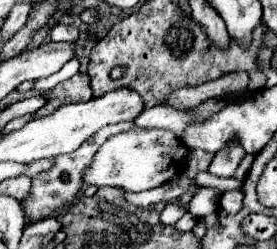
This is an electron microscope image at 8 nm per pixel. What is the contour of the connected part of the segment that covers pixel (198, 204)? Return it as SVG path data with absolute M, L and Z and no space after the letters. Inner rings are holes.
M202 186L198 188L198 192L192 196L190 204L188 204L188 212L194 216L194 218L204 218L212 212L218 210L218 202L220 202L220 196L222 192L212 188L212 186Z

